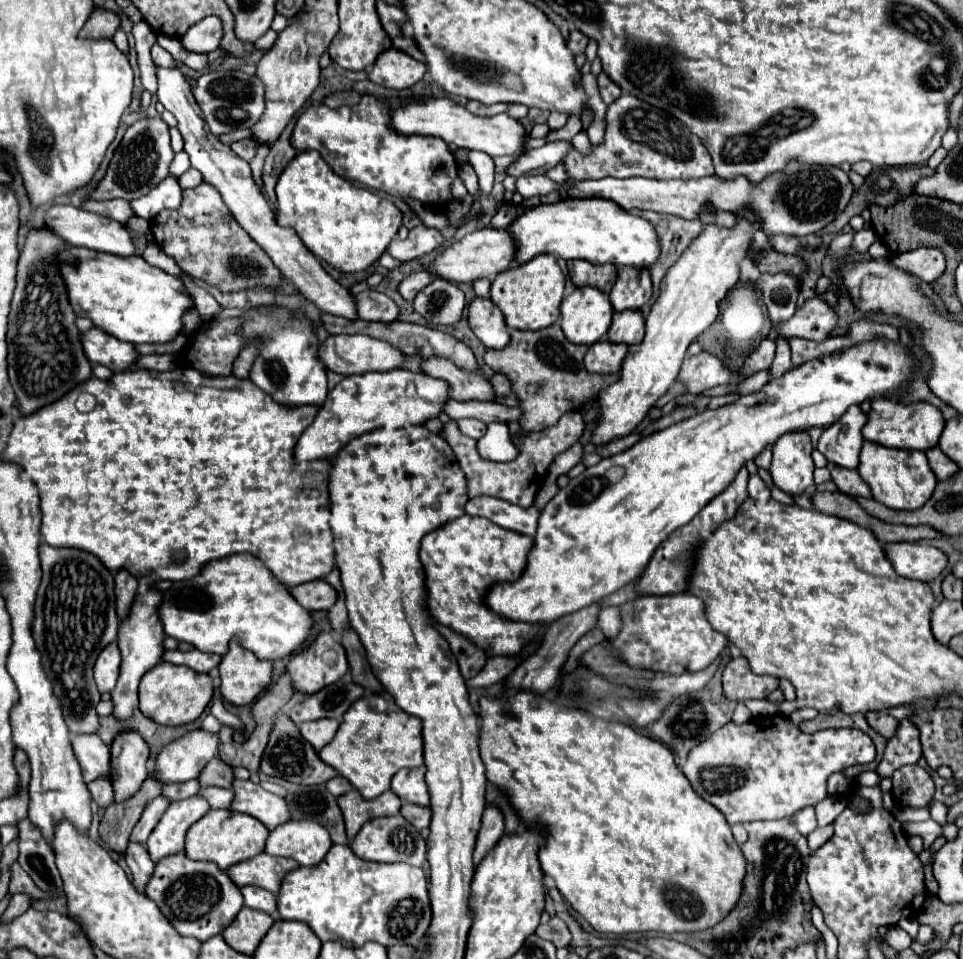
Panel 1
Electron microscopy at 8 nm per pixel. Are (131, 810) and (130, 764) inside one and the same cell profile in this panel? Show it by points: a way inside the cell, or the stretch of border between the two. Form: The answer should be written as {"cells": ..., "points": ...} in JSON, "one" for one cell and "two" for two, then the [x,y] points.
{"cells":"two","points":[[114,803],[123,803],[126,802],[129,798],[134,797],[134,795],[140,790],[140,787],[145,783],[145,780],[147,780],[148,777]]}

